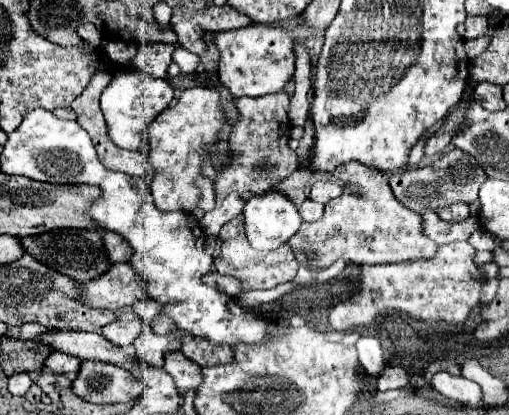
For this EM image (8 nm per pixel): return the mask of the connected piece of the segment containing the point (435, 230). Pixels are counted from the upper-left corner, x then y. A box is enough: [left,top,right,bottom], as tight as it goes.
[421,210,479,244]

